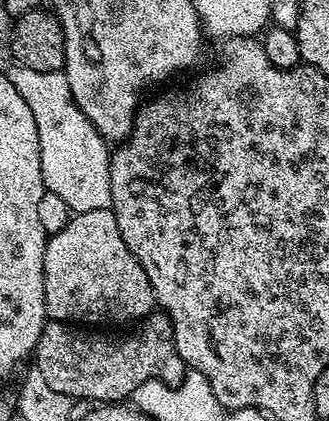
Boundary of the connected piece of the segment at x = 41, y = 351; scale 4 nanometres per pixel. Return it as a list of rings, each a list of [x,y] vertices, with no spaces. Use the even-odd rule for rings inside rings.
[[[158,309],[141,320],[133,329],[126,329],[123,335],[105,335],[102,329],[87,329],[82,325],[71,325],[57,321],[47,321],[40,333],[40,341],[34,347],[32,356],[36,368],[40,370],[49,388],[68,394],[74,401],[95,399],[98,405],[121,403],[129,400],[140,385],[149,379],[160,379],[171,385],[182,382],[188,370],[186,363],[174,344],[174,330],[165,311]]]

